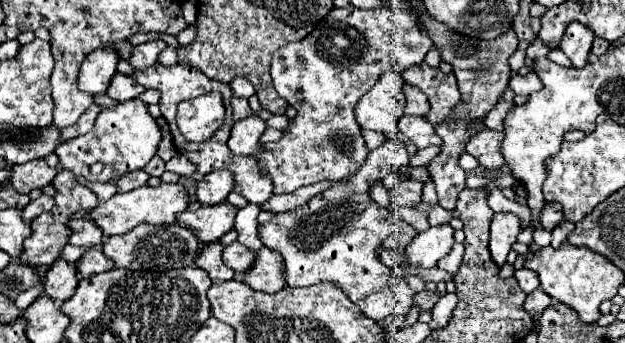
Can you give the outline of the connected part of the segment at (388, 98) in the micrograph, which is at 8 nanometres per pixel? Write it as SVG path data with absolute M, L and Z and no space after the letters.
M389 72L379 76L377 84L363 94L355 106L355 118L361 128L387 132L395 136L397 122L403 116L405 94L403 94L403 76Z

